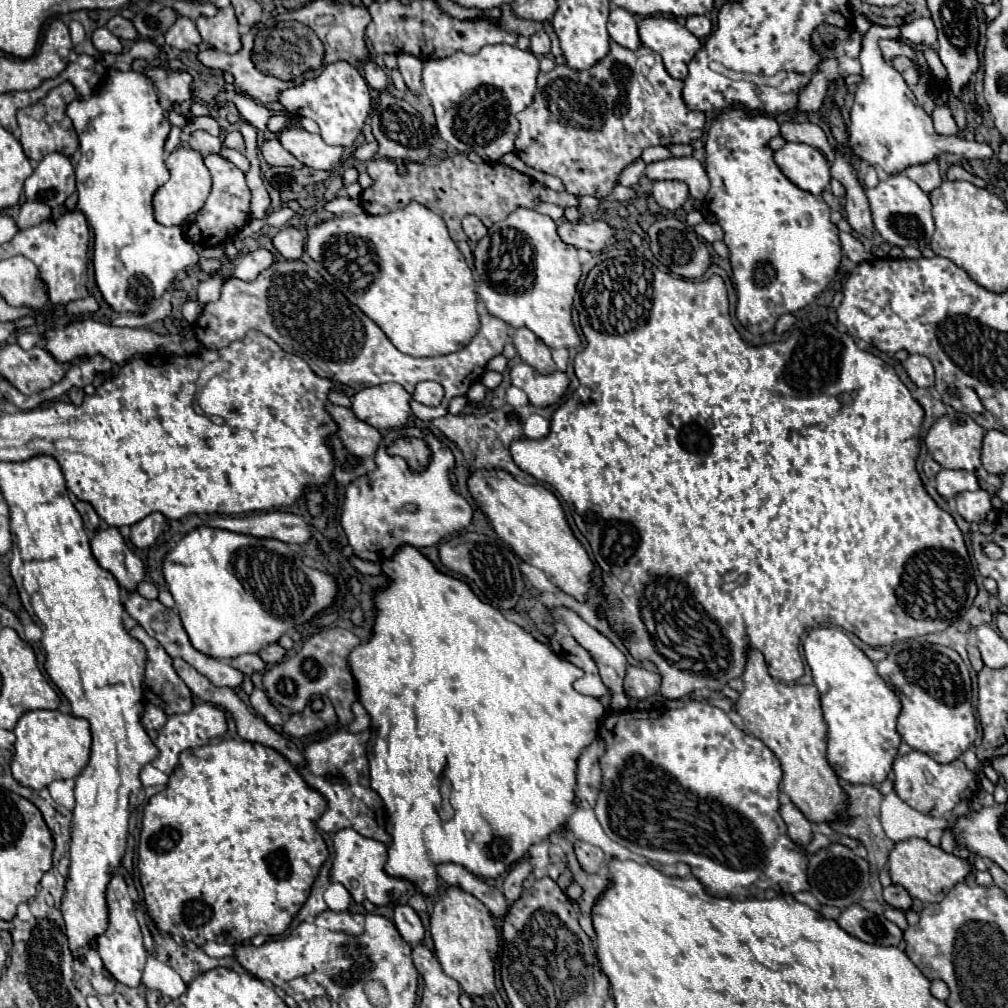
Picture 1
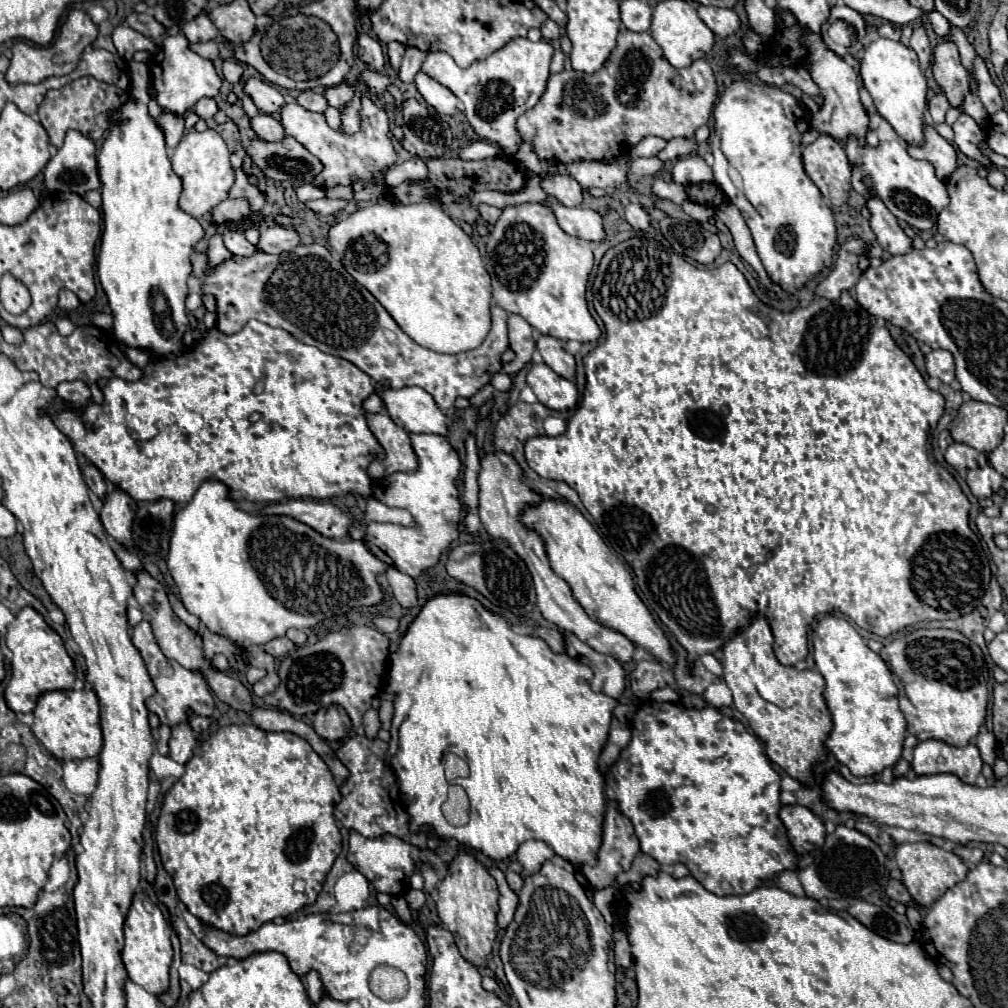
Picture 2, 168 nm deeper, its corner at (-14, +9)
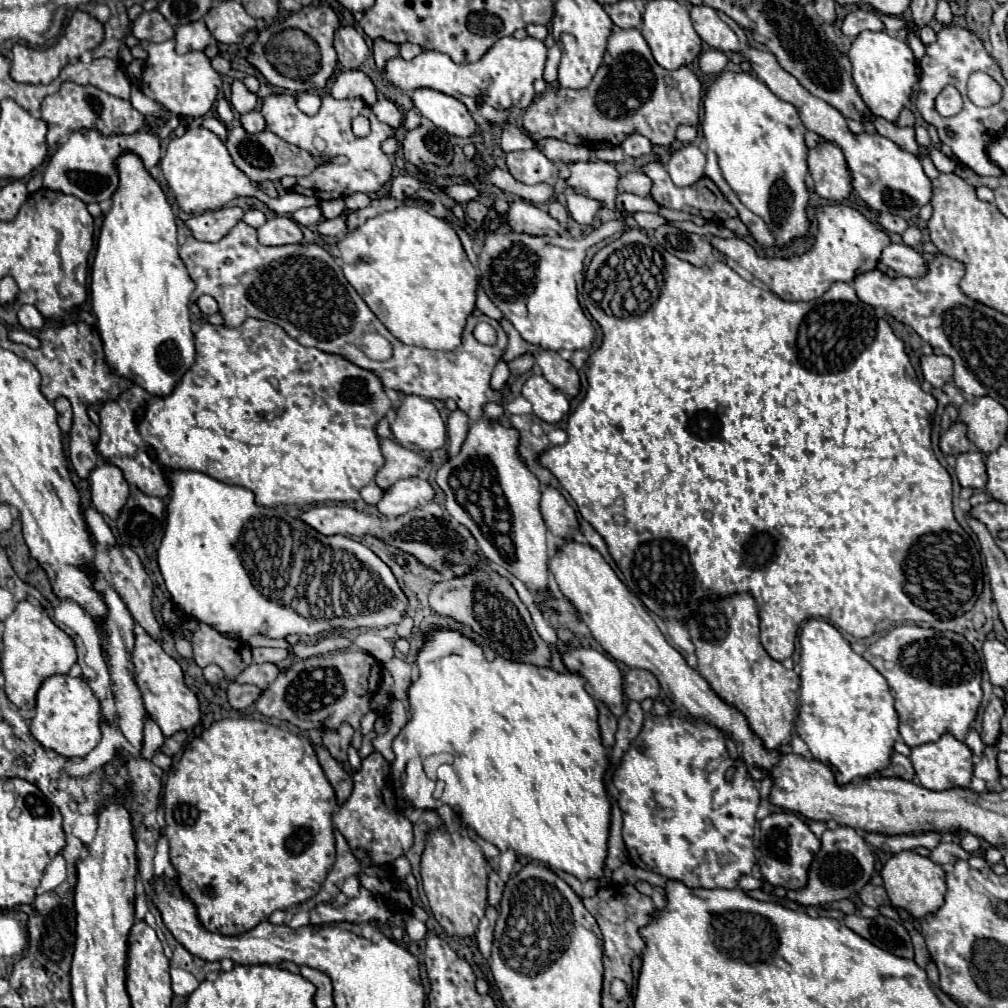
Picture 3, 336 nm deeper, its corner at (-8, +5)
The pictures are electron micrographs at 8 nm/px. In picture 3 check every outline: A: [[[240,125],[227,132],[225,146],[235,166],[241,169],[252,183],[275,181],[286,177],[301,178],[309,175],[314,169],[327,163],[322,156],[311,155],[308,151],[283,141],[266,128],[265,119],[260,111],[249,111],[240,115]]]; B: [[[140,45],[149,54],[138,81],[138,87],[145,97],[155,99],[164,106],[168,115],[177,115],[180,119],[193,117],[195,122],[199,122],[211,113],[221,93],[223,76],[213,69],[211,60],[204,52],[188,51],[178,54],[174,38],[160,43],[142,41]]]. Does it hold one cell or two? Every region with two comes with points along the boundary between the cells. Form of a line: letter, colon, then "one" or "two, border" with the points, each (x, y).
A: two, border (241, 126), (248, 132), (259, 132), (265, 129)
B: one

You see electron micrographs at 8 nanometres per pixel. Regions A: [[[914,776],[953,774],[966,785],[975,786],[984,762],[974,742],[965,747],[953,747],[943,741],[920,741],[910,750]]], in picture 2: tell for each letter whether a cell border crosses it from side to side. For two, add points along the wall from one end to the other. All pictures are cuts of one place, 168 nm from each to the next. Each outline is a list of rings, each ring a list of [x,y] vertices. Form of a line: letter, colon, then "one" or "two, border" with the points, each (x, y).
A: one

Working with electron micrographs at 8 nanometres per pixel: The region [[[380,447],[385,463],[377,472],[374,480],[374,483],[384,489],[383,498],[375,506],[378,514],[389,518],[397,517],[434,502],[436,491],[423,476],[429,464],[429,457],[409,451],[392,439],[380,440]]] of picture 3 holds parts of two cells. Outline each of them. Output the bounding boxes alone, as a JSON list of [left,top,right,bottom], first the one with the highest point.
[[375,440,429,489],[375,476,436,518]]

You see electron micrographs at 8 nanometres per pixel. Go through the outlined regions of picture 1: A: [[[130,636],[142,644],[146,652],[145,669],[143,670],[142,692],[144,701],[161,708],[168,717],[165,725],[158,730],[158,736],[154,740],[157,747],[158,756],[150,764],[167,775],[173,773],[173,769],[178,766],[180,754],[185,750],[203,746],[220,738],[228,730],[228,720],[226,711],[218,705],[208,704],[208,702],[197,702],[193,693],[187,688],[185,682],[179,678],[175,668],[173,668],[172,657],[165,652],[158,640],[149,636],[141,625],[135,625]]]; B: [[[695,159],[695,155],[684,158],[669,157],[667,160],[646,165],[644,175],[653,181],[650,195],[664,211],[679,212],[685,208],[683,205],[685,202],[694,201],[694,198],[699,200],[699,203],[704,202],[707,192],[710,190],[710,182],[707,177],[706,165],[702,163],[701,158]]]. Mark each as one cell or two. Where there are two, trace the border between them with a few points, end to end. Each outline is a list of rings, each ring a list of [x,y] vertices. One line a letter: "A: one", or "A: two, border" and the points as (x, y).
A: two, border (196, 701), (188, 711), (173, 713), (167, 716)
B: two, border (653, 181), (659, 179), (680, 179), (688, 188), (690, 199)

